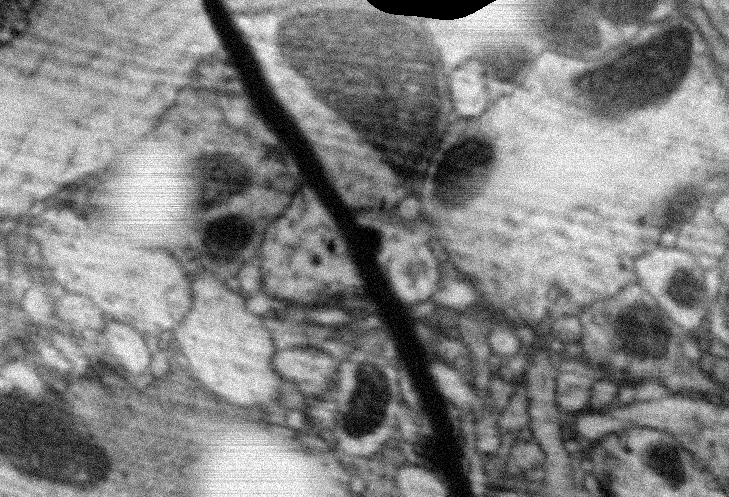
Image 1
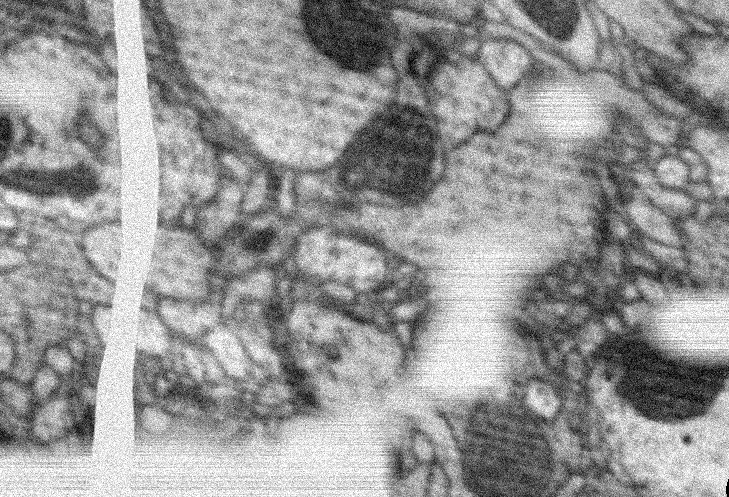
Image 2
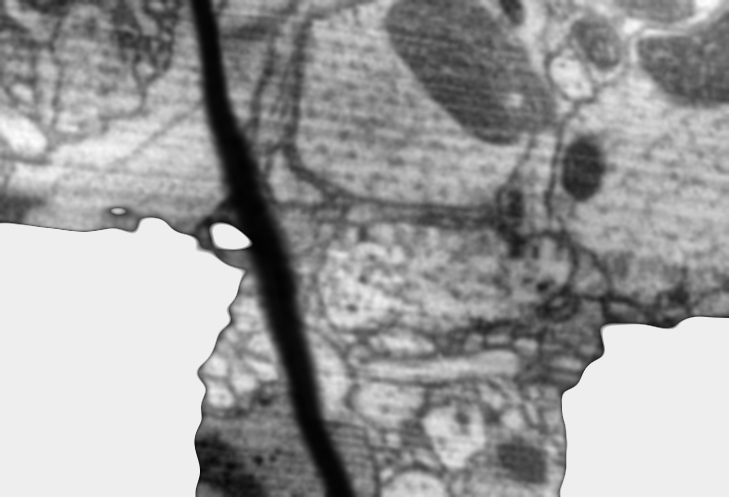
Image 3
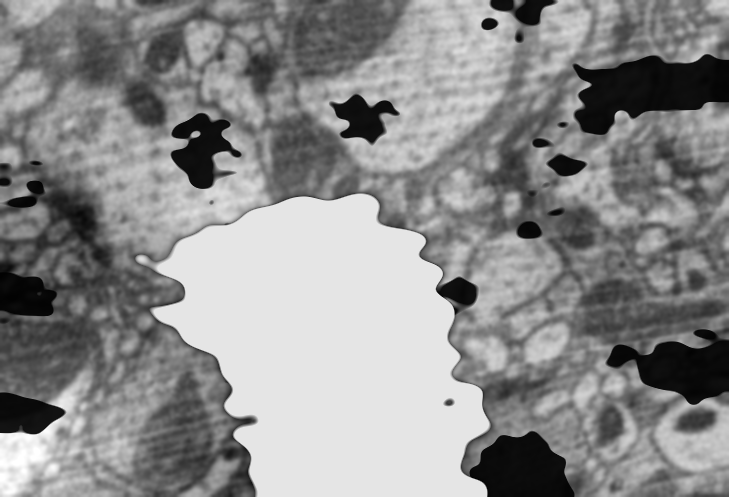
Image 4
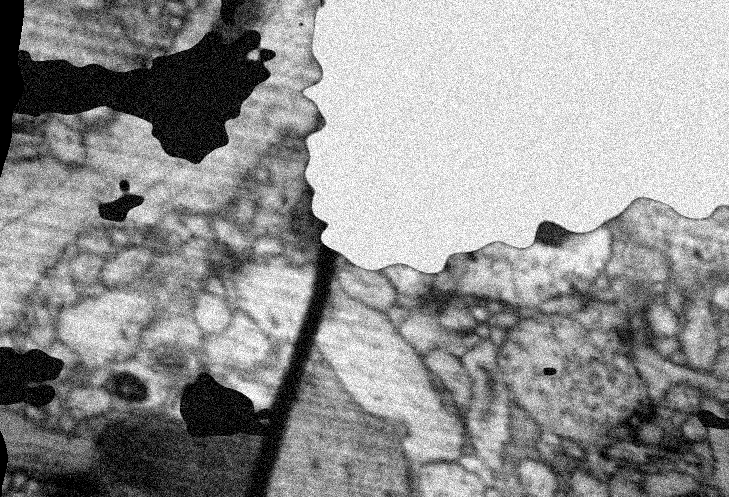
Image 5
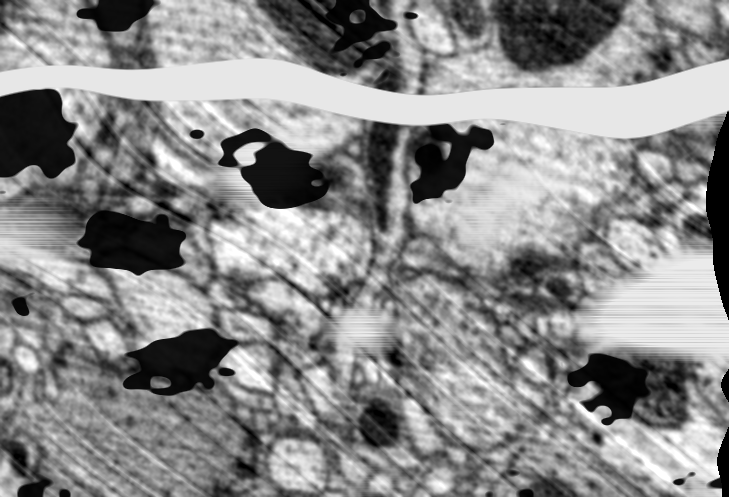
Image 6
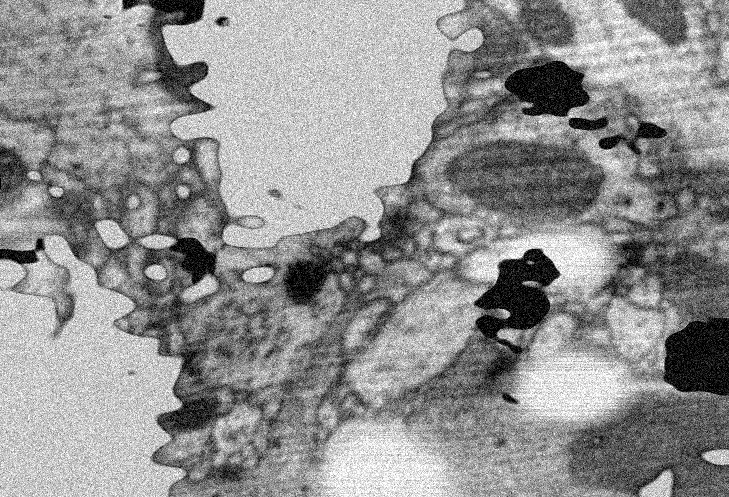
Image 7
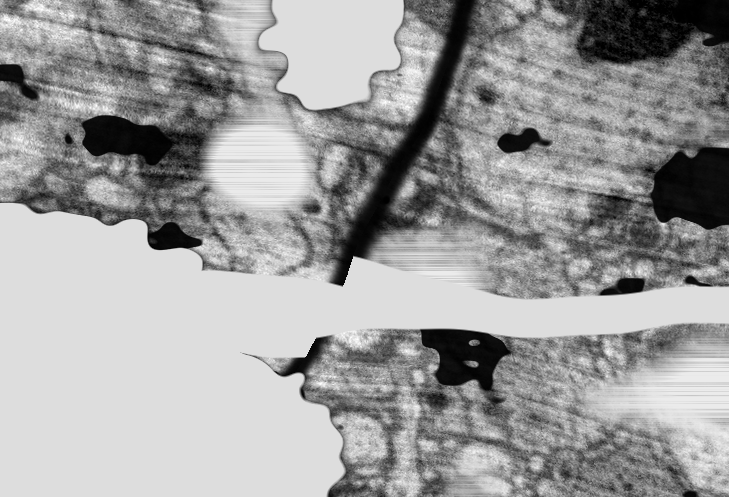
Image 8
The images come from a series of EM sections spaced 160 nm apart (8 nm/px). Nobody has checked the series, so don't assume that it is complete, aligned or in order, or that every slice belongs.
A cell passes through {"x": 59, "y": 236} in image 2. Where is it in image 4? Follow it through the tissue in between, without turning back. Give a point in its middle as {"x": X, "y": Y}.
{"x": 561, "y": 299}

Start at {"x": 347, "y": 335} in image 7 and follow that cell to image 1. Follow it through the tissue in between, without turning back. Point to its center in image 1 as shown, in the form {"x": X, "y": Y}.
{"x": 309, "y": 368}

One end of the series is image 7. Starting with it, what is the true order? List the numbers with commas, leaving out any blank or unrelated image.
7, 5, 1, 3, 6, 8, 4, 2

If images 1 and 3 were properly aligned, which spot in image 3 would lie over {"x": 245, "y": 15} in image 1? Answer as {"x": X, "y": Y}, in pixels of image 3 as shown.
{"x": 368, "y": 8}

